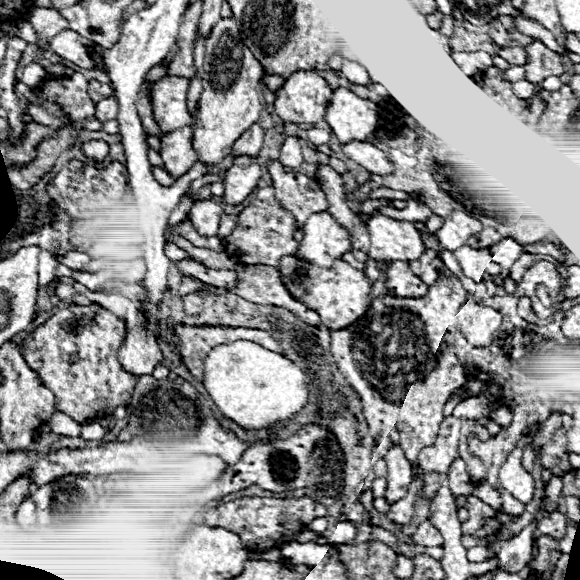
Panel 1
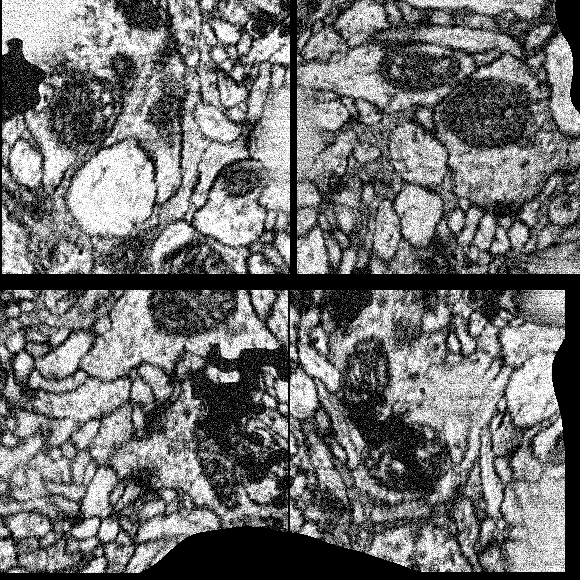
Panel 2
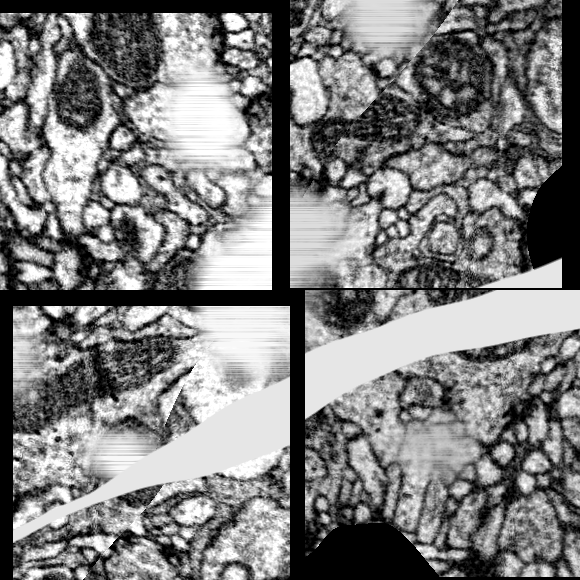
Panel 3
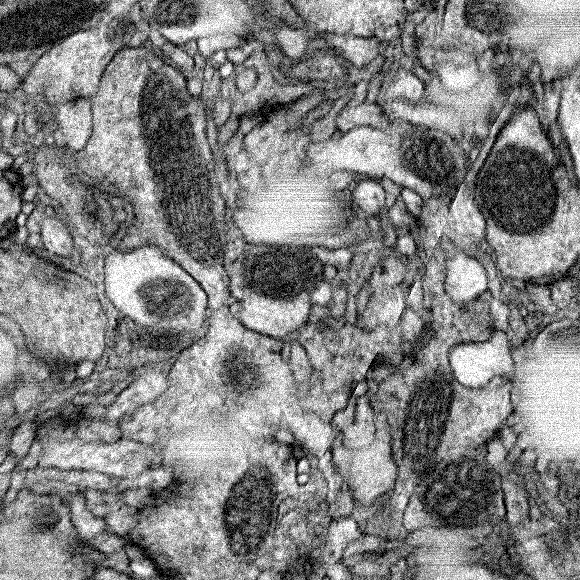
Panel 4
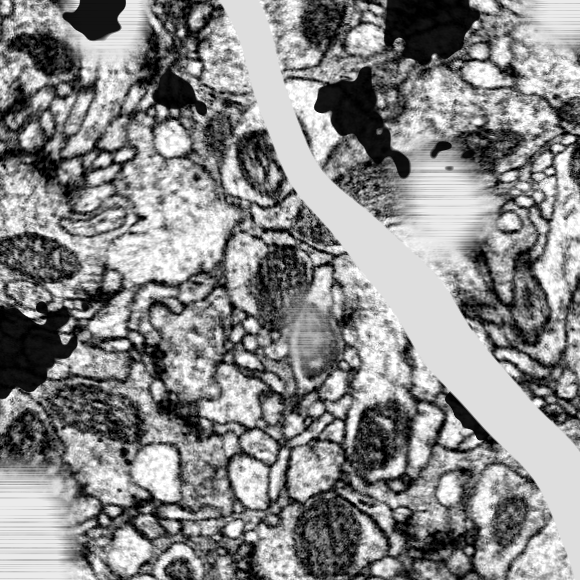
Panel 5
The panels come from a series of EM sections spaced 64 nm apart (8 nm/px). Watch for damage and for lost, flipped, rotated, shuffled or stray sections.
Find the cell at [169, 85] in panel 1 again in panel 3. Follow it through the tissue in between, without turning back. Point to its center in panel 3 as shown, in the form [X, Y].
[12, 126]

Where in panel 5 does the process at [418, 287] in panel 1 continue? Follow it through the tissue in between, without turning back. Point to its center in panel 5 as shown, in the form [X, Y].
[201, 285]

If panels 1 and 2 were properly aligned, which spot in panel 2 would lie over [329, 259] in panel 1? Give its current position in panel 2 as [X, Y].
[265, 203]

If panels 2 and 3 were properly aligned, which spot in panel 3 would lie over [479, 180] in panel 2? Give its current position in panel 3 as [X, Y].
[191, 56]

